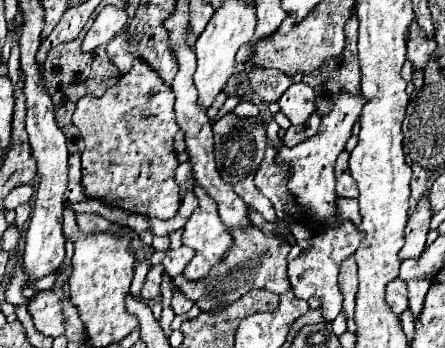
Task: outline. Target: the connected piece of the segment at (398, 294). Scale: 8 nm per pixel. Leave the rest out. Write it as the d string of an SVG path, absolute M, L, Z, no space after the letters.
M400 278L392 280L392 282L388 284L388 288L386 288L386 300L388 300L392 312L400 316L400 314L408 308L408 290L406 290L406 282L400 280Z

